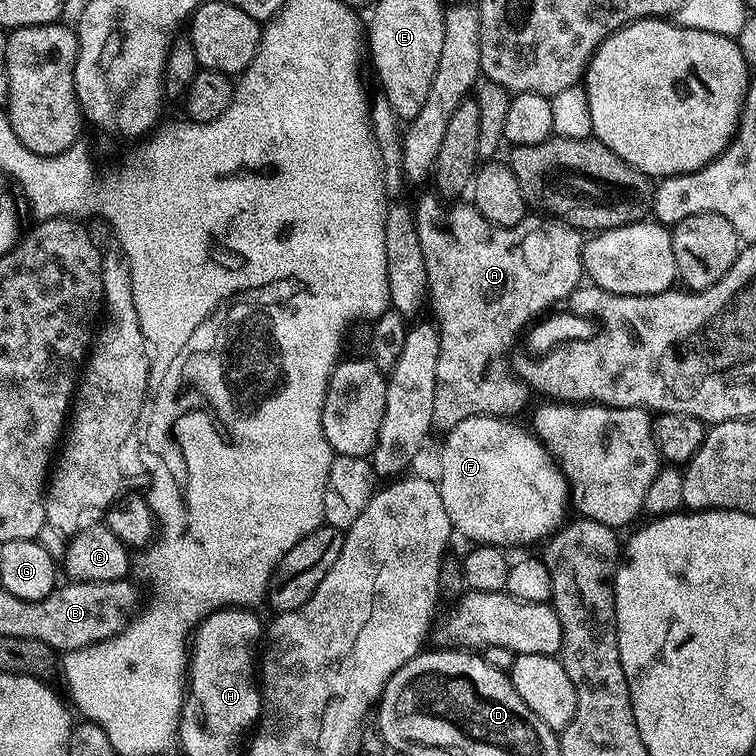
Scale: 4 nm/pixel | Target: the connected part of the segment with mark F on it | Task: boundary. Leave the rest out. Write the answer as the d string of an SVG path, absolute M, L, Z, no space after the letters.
M471 416L466 422L447 429L444 445L440 448L440 476L438 487L442 494L442 506L450 518L453 529L476 544L532 544L543 541L565 523L564 507L570 504L567 481L559 471L559 465L535 435L530 436L511 419L499 416Z

